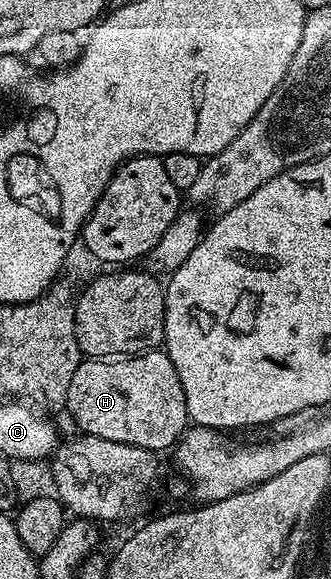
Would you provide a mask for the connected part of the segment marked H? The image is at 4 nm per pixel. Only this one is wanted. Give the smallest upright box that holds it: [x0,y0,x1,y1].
[67,351,190,451]

